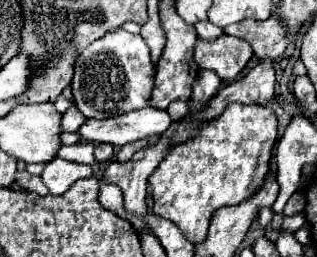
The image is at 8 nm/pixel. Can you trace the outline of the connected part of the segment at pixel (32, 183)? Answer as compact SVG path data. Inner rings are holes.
M19 170L19 172L17 172L17 182L19 182L23 188L27 188L27 190L39 194L39 196L47 196L47 194L49 194L49 190L43 186L43 180L41 180L39 176L31 176L27 170Z

